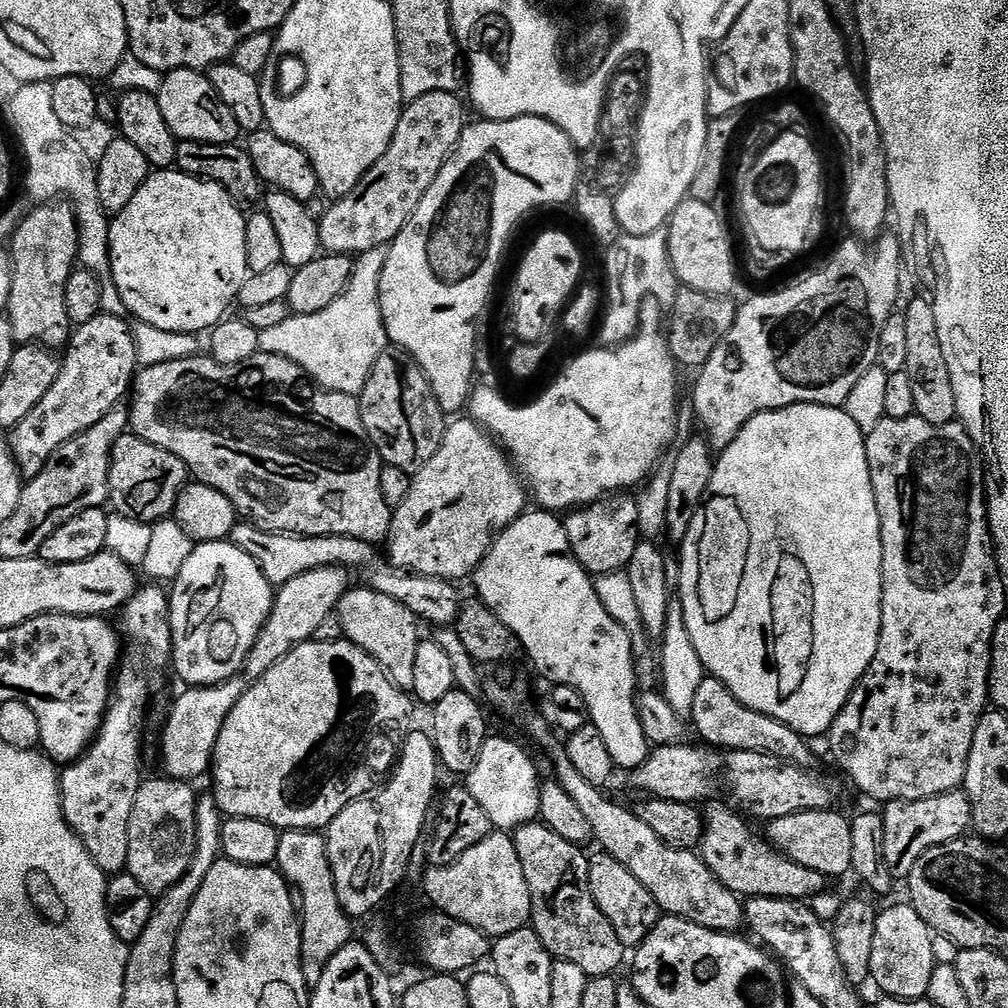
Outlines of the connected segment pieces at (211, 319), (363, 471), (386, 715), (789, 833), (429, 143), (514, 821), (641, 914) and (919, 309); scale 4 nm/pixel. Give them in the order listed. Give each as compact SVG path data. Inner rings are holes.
M156 170L149 175L148 180L138 190L138 194L134 194L134 198L130 198L128 203L120 212L115 213L114 219L111 221L112 229L110 230L110 254L108 255L112 260L112 285L118 290L118 294L122 298L125 309L130 313L136 315L135 319L141 324L149 324L150 326L158 326L158 330L166 330L167 332L191 332L193 334L207 333L209 330L216 327L221 320L229 315L228 307L233 307L236 304L236 295L238 290L242 290L242 282L246 282L248 277L248 263L246 262L246 216L245 213L238 207L236 203L230 198L230 194L222 186L218 186L209 180L200 180L197 176L188 176L179 170Z
M259 351L254 354L254 358L238 362L238 366L222 366L211 355L197 354L158 366L140 368L130 389L130 428L146 442L162 450L170 450L174 458L182 458L199 483L214 486L214 490L226 494L237 513L247 523L264 532L290 532L293 536L349 536L373 546L383 545L387 541L394 509L386 506L382 498L382 461L366 434L366 426L362 426L359 399L345 392L329 392L310 382L304 371L288 358Z
M343 638L338 640L310 639L304 644L299 644L294 650L290 650L290 654L286 654L273 668L266 670L266 674L262 674L260 680L254 681L246 690L246 694L242 694L238 706L230 710L222 726L222 734L218 734L218 742L212 755L211 795L216 797L220 811L228 818L233 816L258 818L262 822L270 822L281 830L327 829L332 820L338 818L342 810L346 810L346 806L367 797L377 787L375 786L376 768L372 764L380 760L382 767L388 768L387 770L395 769L404 747L404 738L410 731L408 723L412 720L412 704L414 705L413 697L405 689L396 687L391 678L384 673L384 668L378 666L378 662L374 662L374 658L370 658L370 654L366 654L358 646L354 646Z
M810 810L798 814L786 814L786 818L767 821L766 839L777 852L789 856L802 866L810 866L810 870L818 870L818 874L829 878L849 875L852 872L852 855L850 854L851 819L837 810Z
M435 92L434 94L422 94L422 98L407 101L406 107L401 111L398 118L398 126L394 130L394 138L390 142L390 146L386 150L386 154L382 154L382 158L378 158L378 162L374 162L372 169L360 179L358 186L354 186L354 190L350 190L344 196L339 197L328 208L328 213L323 217L319 217L320 225L320 246L325 253L328 254L363 254L391 245L395 236L406 226L406 222L414 214L414 210L418 206L418 202L422 202L422 198L426 194L426 190L430 190L430 186L434 182L434 178L442 170L442 166L448 161L448 157L456 151L456 143L459 142L461 134L464 133L466 127L466 119L464 120L464 104L460 101L461 97L454 92Z
M496 734L489 735L482 746L484 756L478 754L478 762L469 770L466 786L470 794L486 810L493 829L515 830L533 823L540 815L540 785L542 776L536 773L536 764L512 741Z
M605 854L597 855L588 861L588 885L592 897L598 910L602 910L602 914L614 926L625 949L635 950L648 937L650 930L656 928L662 915L660 907L658 902L654 902L650 890L646 890L646 886L642 886L642 882L638 882L620 862Z
M915 300L906 306L903 314L906 320L908 355L905 372L910 378L910 386L913 387L916 413L934 428L945 427L957 417L955 414L958 401L942 356L933 306L931 301Z

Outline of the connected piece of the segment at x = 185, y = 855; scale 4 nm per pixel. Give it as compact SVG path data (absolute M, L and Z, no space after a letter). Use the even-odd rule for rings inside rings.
M145 779L138 790L138 798L134 802L134 810L130 814L130 858L126 869L149 892L159 894L170 890L174 882L178 882L190 870L190 862L196 853L196 801L198 792L192 789L191 783L183 780Z

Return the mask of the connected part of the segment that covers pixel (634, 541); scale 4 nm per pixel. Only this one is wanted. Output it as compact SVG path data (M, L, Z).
M613 494L595 500L587 508L573 510L563 517L566 538L572 547L572 557L595 578L627 569L634 550L641 543L640 508L628 494Z

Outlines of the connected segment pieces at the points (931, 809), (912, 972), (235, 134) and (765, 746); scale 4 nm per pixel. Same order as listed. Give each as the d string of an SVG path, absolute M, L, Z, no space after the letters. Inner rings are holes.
M962 790L938 794L934 798L918 798L917 800L891 800L883 809L886 839L882 842L882 854L886 854L886 870L890 870L893 881L903 881L914 870L914 862L922 858L927 848L935 844L945 844L951 840L961 839L972 828L972 811L967 794Z
M911 903L896 904L879 913L874 926L874 950L870 950L871 983L881 988L885 997L893 1000L923 1000L930 990L930 974L934 974L938 963L936 948L932 945L934 933L928 923L912 909Z
M179 68L167 73L160 84L160 92L155 93L158 106L162 106L162 118L166 118L166 126L176 135L177 141L189 140L190 142L202 142L203 144L235 144L241 139L242 133L238 122L234 122L234 114L226 107L226 102L218 98L218 90L210 86L207 75L203 71L194 68Z
M706 676L698 687L692 705L690 722L693 722L703 739L701 741L718 750L766 753L772 757L789 761L805 770L813 769L813 765L818 762L818 758L813 755L811 745L805 740L805 737L790 730L788 726L778 722L777 719L742 706L726 690L724 683L709 676Z

